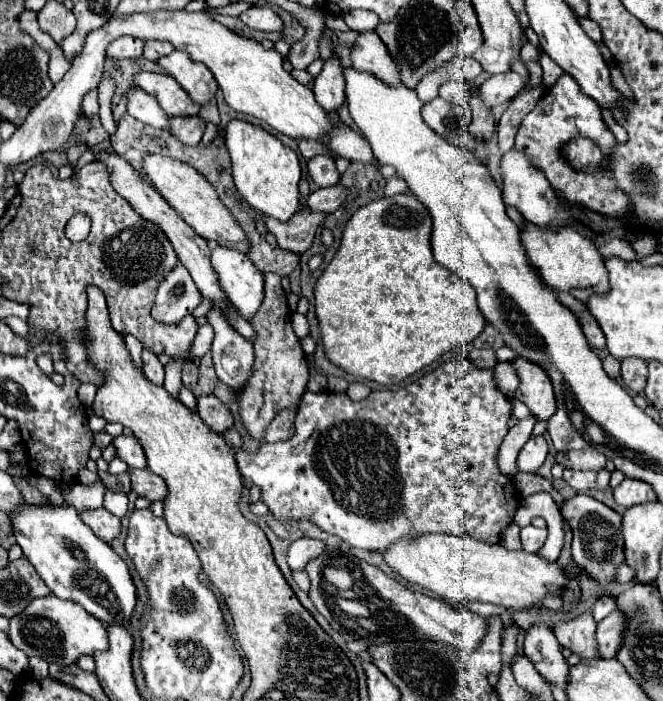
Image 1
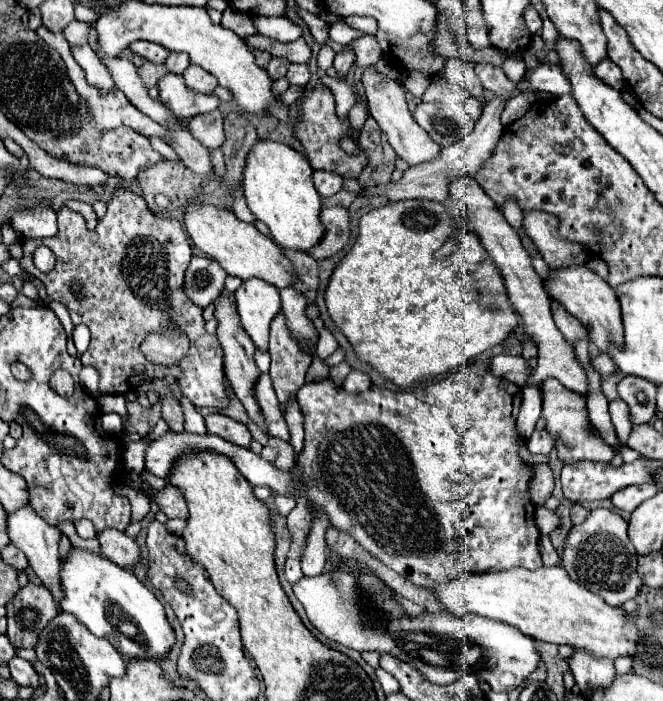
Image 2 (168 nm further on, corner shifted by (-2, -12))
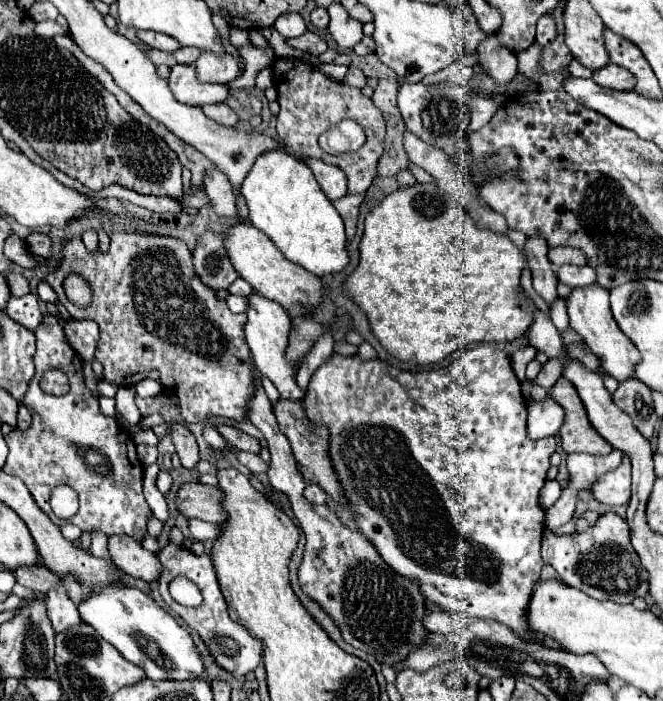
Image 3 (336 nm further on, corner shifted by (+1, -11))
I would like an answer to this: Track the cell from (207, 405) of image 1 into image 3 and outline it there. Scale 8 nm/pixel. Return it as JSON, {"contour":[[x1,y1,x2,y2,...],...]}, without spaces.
{"contour":[[219,425,217,431,223,435,223,439,229,443,229,447,233,447,237,451,253,451,253,453,259,453,259,449,261,449,261,445,259,445,259,441,255,437,251,437,247,433,241,433,235,427]]}

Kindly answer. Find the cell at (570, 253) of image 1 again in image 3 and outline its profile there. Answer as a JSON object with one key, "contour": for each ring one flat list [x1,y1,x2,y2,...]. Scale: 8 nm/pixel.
{"contour":[[587,285,587,287,575,287,569,297,565,297,567,313,571,327,583,337,585,345,599,357,601,367,605,373,609,373,617,381,625,381,627,377,633,377,633,367,639,359,637,347,631,345,631,341,623,335,623,331,617,327,611,305,609,305,609,291,601,285]]}

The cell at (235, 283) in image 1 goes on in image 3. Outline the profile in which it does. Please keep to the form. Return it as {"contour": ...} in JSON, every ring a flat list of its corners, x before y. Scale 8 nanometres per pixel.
{"contour":[[253,293,247,297,247,325,245,325,245,339,247,339,247,345,251,349,251,357,253,357,253,363,255,367,261,371,261,375,269,377,275,387,279,389,281,397,285,399,301,399,303,393,295,381,295,371,293,367,287,363,285,359,285,347,287,347,287,337,289,337,289,331,291,331,291,321,289,321,289,315,287,311,277,303,277,301,271,301,259,293]]}

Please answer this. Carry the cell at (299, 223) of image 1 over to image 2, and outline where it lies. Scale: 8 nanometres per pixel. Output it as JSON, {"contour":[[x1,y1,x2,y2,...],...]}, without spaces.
{"contour":[[342,206,324,208,322,222,326,226,324,240,316,248,312,248,312,252,310,252,310,256,316,260,334,256,350,242,350,218,348,218,346,208,342,208]]}

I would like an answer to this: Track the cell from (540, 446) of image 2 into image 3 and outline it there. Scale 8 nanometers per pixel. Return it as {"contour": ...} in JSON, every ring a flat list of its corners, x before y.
{"contour":[[545,399,545,403,527,401,527,437,531,441,555,437,559,433,559,427,563,423,563,411,559,405,553,403,553,399]]}

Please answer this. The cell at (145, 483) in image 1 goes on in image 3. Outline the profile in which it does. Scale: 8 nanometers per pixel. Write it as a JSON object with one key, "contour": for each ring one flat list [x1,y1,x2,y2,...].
{"contour":[[185,483,177,491,177,511,187,519,201,519,209,523,223,523,225,515,221,509,221,491,213,485]]}

